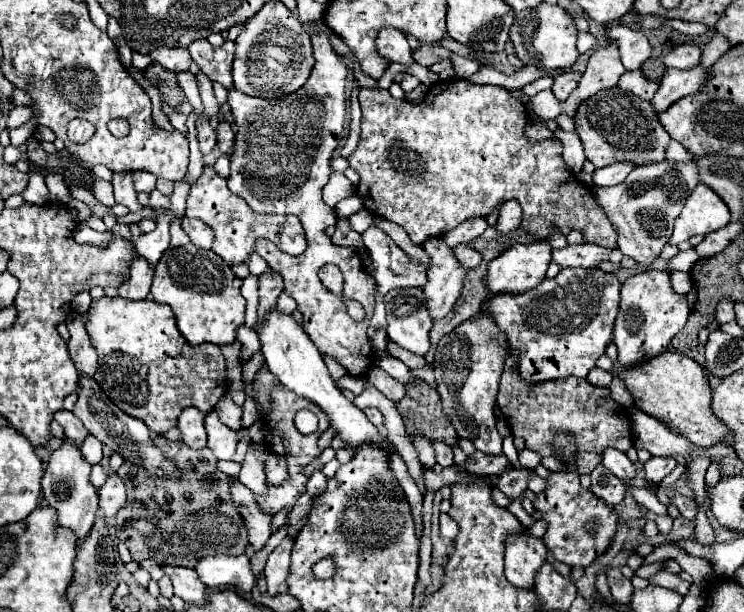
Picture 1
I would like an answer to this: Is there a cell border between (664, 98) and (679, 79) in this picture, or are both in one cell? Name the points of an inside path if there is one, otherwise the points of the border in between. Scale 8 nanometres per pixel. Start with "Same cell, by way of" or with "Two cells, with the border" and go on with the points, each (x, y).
Same cell, by way of (666, 85)

